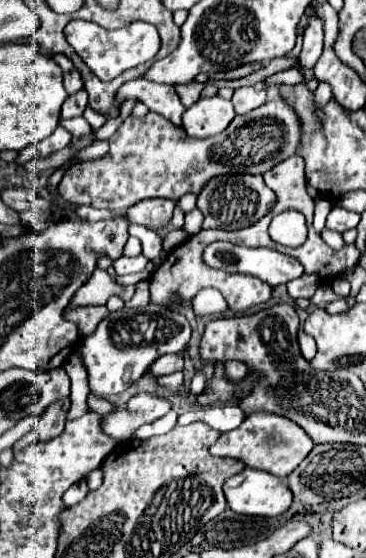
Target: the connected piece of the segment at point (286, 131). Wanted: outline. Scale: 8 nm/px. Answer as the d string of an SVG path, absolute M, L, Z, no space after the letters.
M269 100L261 108L255 108L243 116L235 116L231 124L217 136L211 138L193 138L181 126L171 124L157 112L149 112L143 118L129 116L119 130L109 138L109 152L91 162L71 164L63 180L59 182L59 194L71 204L89 204L93 208L107 208L111 212L125 212L133 204L147 200L147 198L167 198L177 202L185 194L199 194L205 184L217 176L225 174L265 174L279 162L293 156L301 142L301 118L297 112L283 100Z

